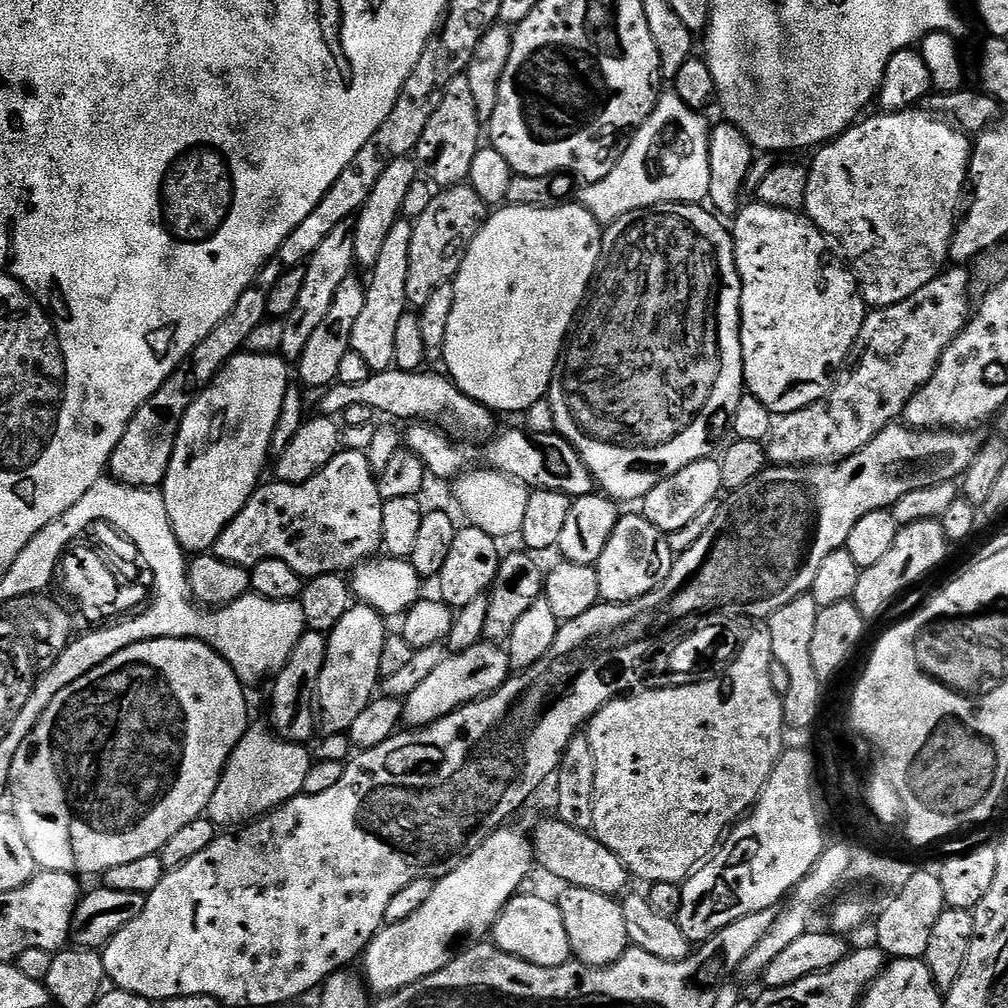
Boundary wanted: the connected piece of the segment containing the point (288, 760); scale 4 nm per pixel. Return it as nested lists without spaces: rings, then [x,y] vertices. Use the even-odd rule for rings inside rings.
[[[253,723],[245,730],[244,737],[234,746],[210,798],[207,819],[221,829],[232,830],[263,818],[304,791],[306,774],[310,774],[314,763],[313,753],[309,749],[307,752],[304,744],[277,736],[267,723],[264,724]]]

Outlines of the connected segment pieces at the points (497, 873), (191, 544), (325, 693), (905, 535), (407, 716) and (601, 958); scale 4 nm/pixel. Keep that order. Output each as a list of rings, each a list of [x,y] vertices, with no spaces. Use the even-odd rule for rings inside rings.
[[[501,826],[492,835],[486,837],[482,846],[478,846],[470,855],[464,857],[464,861],[450,874],[439,877],[433,883],[430,898],[410,914],[410,918],[402,918],[397,924],[385,924],[375,938],[370,941],[362,953],[364,960],[363,979],[369,989],[376,994],[400,992],[406,986],[426,978],[430,974],[438,974],[442,966],[448,964],[458,955],[457,949],[452,949],[459,942],[460,936],[476,936],[472,938],[484,938],[491,933],[500,911],[507,905],[513,896],[521,891],[520,883],[528,876],[528,871],[534,868],[534,853],[531,839],[524,836],[512,826]]]
[[[249,352],[236,353],[235,356],[232,356],[227,361],[219,375],[197,396],[194,403],[189,406],[183,418],[182,426],[179,428],[179,434],[176,436],[174,454],[170,458],[168,473],[162,485],[164,501],[166,502],[166,514],[170,518],[170,526],[174,530],[174,534],[178,538],[178,542],[185,553],[207,553],[215,545],[217,538],[222,534],[222,530],[226,530],[226,526],[246,506],[246,502],[252,497],[252,493],[260,487],[262,483],[262,477],[260,477],[260,452],[264,452],[264,454],[270,452],[271,440],[275,426],[279,422],[285,392],[290,387],[288,368],[290,368],[289,363],[282,356],[275,353],[270,355],[254,355]]]
[[[353,603],[334,630],[327,633],[328,649],[322,674],[318,678],[315,703],[318,705],[318,724],[325,733],[347,733],[350,726],[358,719],[358,714],[378,692],[381,683],[382,646],[390,635],[385,617],[381,616],[368,604]]]
[[[919,520],[918,523],[903,525],[890,554],[886,554],[876,565],[861,571],[851,599],[858,614],[862,614],[865,622],[878,619],[907,588],[914,587],[947,558],[948,548],[950,541],[940,520]]]
[[[481,642],[461,652],[445,655],[442,663],[416,687],[414,694],[403,697],[403,723],[409,729],[425,728],[451,712],[483,700],[494,690],[498,690],[508,680],[510,661],[508,653],[499,643]]]
[[[568,886],[563,891],[558,896],[558,903],[566,922],[566,938],[570,938],[573,957],[591,968],[609,968],[618,962],[630,947],[621,901],[585,888]]]

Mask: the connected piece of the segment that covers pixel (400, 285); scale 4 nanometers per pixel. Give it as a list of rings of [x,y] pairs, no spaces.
[[[401,218],[396,221],[394,230],[390,230],[382,254],[378,254],[378,262],[370,270],[372,277],[366,280],[366,306],[362,306],[362,314],[358,314],[358,322],[354,322],[352,335],[352,351],[362,354],[366,364],[373,372],[387,372],[395,365],[395,334],[398,320],[409,307],[406,298],[406,274],[410,271],[410,240],[412,238],[413,221]]]

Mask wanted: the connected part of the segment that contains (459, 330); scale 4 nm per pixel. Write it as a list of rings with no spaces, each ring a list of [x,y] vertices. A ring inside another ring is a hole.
[[[579,202],[572,204],[560,204],[535,208],[534,206],[518,206],[508,204],[500,206],[489,215],[484,225],[478,230],[478,234],[470,242],[468,252],[464,256],[462,266],[458,270],[455,281],[452,284],[454,290],[454,310],[450,310],[450,326],[446,326],[446,342],[442,364],[445,364],[447,375],[452,383],[470,398],[474,398],[480,404],[491,408],[497,414],[503,412],[524,412],[532,408],[536,403],[543,401],[548,394],[548,387],[552,385],[552,377],[556,375],[556,366],[560,362],[560,353],[570,335],[570,329],[576,319],[576,313],[587,296],[596,275],[596,267],[600,265],[600,241],[602,239],[602,225],[599,220],[590,214]]]

